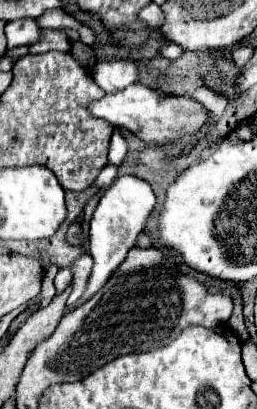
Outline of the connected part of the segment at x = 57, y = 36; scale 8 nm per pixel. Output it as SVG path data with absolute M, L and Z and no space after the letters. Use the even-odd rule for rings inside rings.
M47 29L47 33L41 35L41 39L29 47L29 53L45 53L45 51L69 51L71 41L65 39L63 31Z

